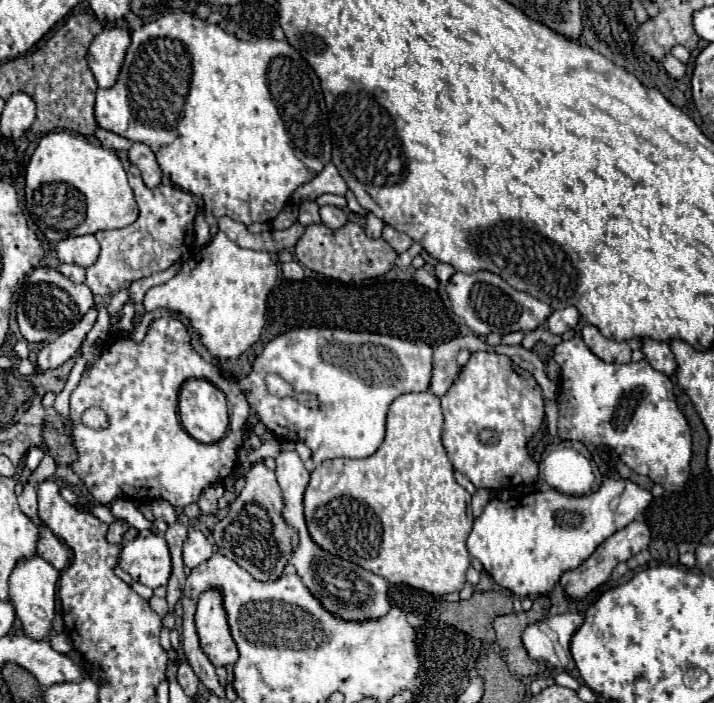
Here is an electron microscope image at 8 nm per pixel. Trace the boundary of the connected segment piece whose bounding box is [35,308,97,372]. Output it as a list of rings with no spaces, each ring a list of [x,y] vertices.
[[[91,308],[77,326],[73,326],[69,332],[61,334],[55,342],[45,344],[39,352],[37,352],[37,360],[35,360],[35,368],[37,372],[45,372],[49,368],[57,368],[61,366],[65,360],[75,358],[79,354],[79,346],[85,340],[87,332],[91,330],[91,326],[97,320],[97,308]]]

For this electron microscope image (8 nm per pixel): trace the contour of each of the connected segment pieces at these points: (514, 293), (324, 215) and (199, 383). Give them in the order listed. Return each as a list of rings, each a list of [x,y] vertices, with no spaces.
[[[479,270],[473,274],[455,272],[447,284],[447,294],[451,300],[453,312],[461,316],[465,324],[479,336],[485,336],[489,332],[495,332],[495,334],[509,334],[515,330],[531,332],[539,324],[543,324],[553,312],[551,306],[547,306],[545,302],[529,296],[527,292],[519,292],[517,288],[509,286],[501,276],[485,270]]]
[[[321,206],[319,214],[321,214],[321,222],[329,228],[339,228],[347,222],[347,214],[337,206]]]
[[[191,378],[179,392],[183,428],[199,442],[217,442],[227,430],[227,400],[209,380]]]

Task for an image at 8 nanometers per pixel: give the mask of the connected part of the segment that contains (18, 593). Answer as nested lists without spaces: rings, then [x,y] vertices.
[[[33,556],[31,560],[19,562],[15,566],[11,578],[9,578],[9,596],[13,600],[17,618],[21,620],[23,632],[31,640],[45,640],[49,636],[51,620],[53,620],[53,616],[56,613],[57,580],[59,580],[59,572],[39,556]]]

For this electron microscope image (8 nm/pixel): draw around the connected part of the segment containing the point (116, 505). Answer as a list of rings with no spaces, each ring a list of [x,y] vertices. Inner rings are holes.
[[[123,498],[115,500],[115,502],[111,504],[111,512],[113,512],[113,516],[127,520],[127,522],[129,522],[131,526],[135,526],[137,530],[151,530],[153,534],[157,532],[155,526],[153,526],[153,522],[145,520],[145,516],[135,508],[135,504],[133,504],[131,500],[123,500]]]

